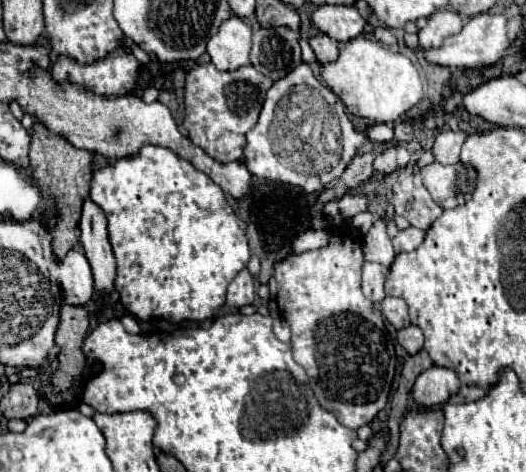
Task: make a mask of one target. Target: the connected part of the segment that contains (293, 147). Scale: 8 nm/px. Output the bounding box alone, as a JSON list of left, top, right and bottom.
[242,63,366,193]

